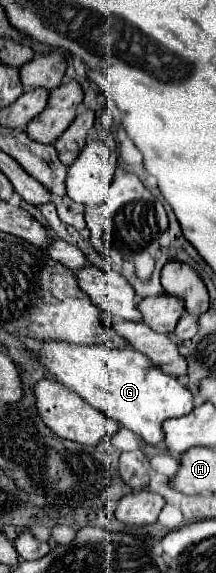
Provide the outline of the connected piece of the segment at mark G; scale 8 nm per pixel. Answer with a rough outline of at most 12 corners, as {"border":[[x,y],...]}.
{"border":[[42,341],[54,381],[162,443],[190,391],[130,345]]}

